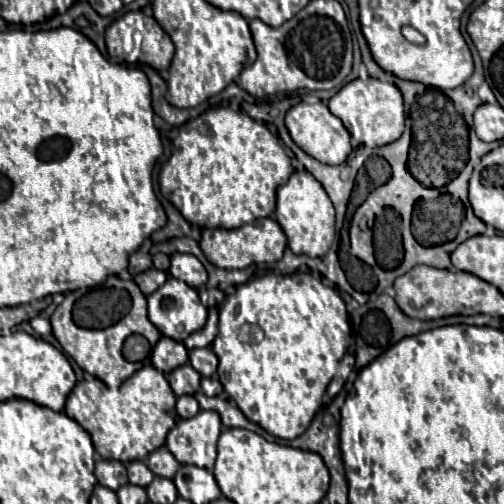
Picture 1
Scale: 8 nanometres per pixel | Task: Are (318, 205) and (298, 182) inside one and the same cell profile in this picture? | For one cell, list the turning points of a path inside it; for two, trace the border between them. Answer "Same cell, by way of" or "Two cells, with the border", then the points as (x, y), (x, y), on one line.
Same cell, by way of (306, 195)

